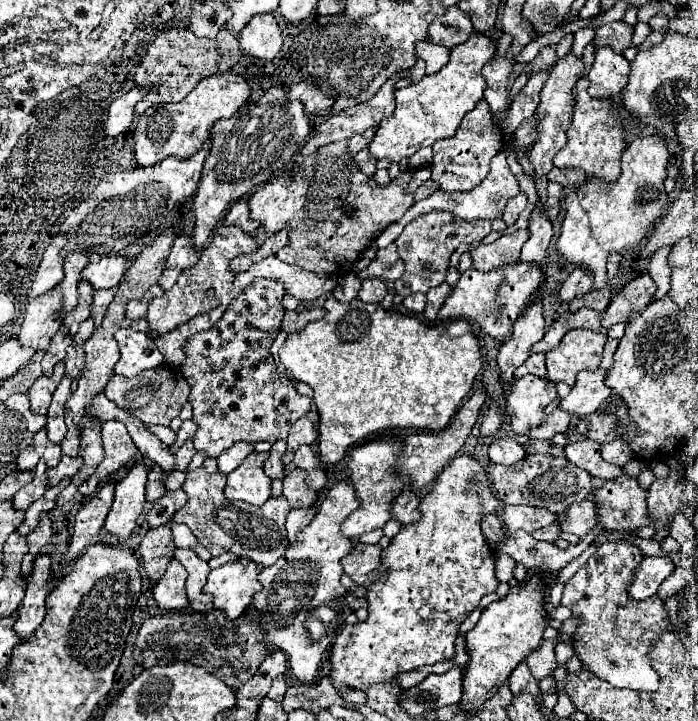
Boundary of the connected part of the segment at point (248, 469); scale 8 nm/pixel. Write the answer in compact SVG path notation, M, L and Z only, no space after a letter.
M251 453L247 455L241 465L227 475L225 497L251 503L261 507L271 497L271 483L269 477L263 473L263 461L267 453Z

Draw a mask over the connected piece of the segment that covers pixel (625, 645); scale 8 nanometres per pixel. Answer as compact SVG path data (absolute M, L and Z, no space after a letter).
M619 541L601 545L597 553L565 583L561 605L567 605L573 611L573 619L579 621L573 635L573 647L587 671L613 687L653 693L659 691L661 681L653 671L649 647L671 627L671 623L659 595L645 601L637 601L627 595L627 585L641 559L641 549L631 543Z

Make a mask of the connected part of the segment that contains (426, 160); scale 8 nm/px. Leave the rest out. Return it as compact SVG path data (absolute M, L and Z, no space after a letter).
M425 147L425 149L419 149L417 153L413 153L411 157L409 157L409 169L425 169L425 167L429 167L431 165L431 157L433 157L433 153L431 153L431 147Z

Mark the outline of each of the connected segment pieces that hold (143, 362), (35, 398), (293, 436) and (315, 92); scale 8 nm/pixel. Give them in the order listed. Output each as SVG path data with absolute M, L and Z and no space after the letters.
M121 327L115 333L115 339L121 351L121 359L115 365L117 375L135 377L145 369L155 369L163 363L163 355L147 333L133 331L131 327Z
M63 363L55 365L55 371L51 377L41 375L29 389L29 399L31 399L31 411L37 415L45 415L47 407L51 403L51 395L55 393L57 385L61 383L65 371L63 371Z
M307 411L291 429L289 429L289 437L287 437L287 451L283 455L283 463L289 465L293 459L293 453L301 447L301 445L313 445L317 439L317 431L315 431L315 421L317 421L317 413L315 411Z
M299 83L293 87L285 89L289 101L301 101L305 105L307 113L317 113L317 111L327 111L335 103L333 97L323 95L313 83Z

